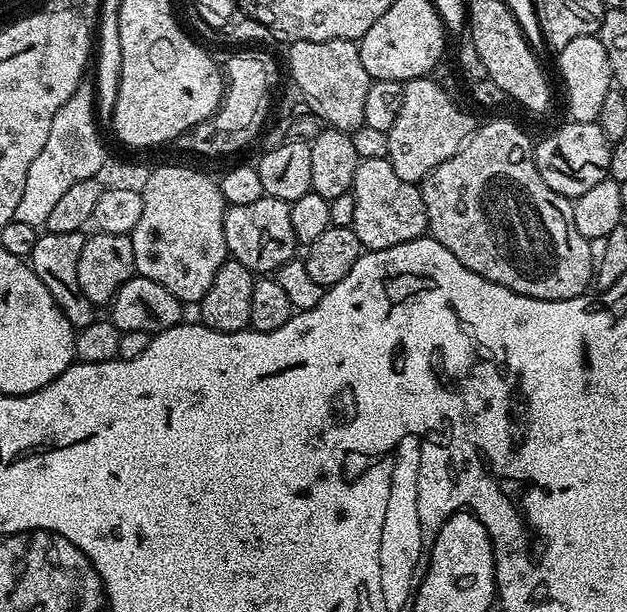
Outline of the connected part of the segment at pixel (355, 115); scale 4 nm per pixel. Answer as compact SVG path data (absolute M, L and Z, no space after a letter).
M299 40L289 42L289 74L302 98L309 101L312 110L321 117L326 127L352 132L365 125L367 92L371 81L363 68L361 47L356 41Z

